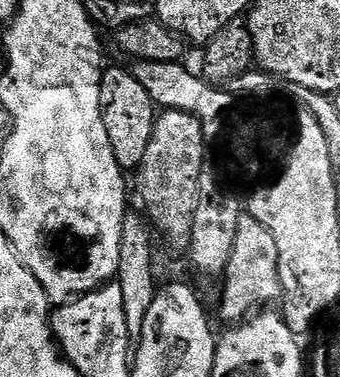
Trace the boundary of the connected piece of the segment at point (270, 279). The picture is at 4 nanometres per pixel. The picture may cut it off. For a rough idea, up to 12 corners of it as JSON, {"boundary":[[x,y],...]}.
{"boundary":[[244,213],[222,287],[227,324],[281,300],[276,237]]}

